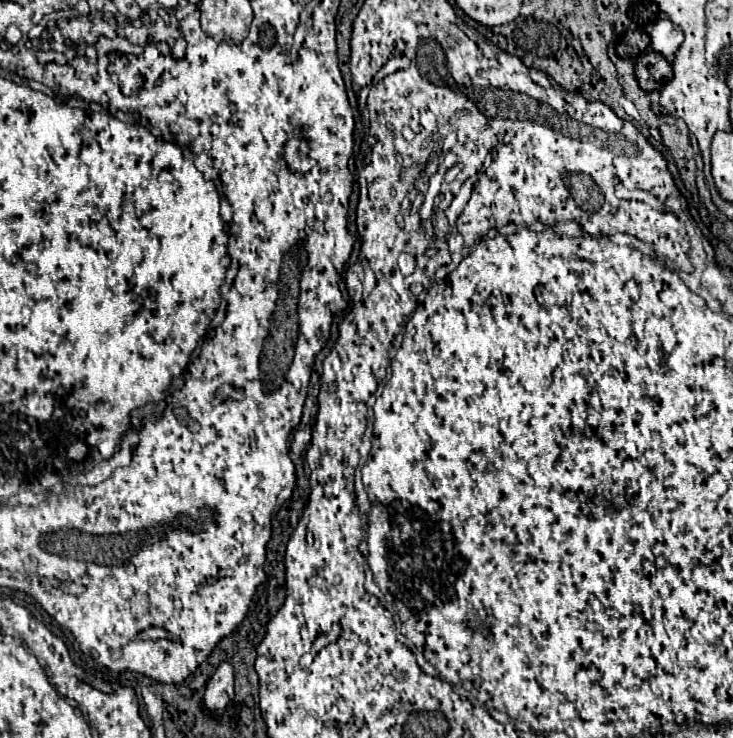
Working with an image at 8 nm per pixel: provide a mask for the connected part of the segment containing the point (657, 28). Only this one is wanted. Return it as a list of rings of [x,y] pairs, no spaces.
[[[660,19],[650,31],[650,47],[664,55],[668,61],[674,57],[682,43],[682,29],[678,29],[672,21]]]

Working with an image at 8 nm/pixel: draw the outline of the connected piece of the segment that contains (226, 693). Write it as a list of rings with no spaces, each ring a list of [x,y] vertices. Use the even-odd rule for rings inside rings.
[[[220,663],[214,675],[206,685],[206,703],[208,707],[220,711],[234,698],[234,671],[228,663]]]

